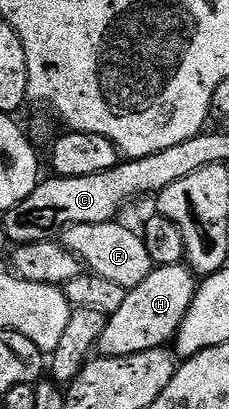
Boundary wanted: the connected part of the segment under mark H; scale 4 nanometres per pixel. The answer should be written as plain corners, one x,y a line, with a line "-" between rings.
188,265
154,268
143,284
126,293
119,312
106,317
103,336
97,341
100,357
131,356
151,348
168,347
177,337
177,329
183,324
183,316
187,316
187,308
191,308
191,300
195,300
198,285

